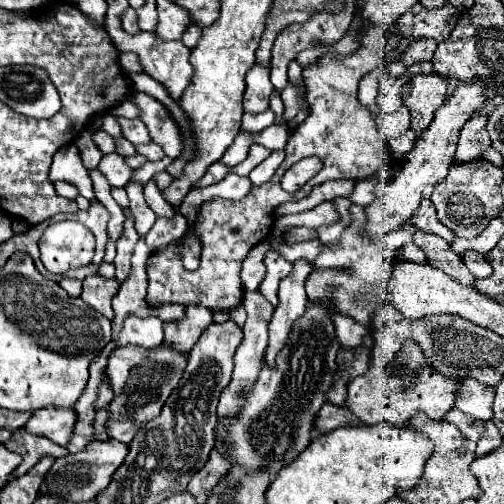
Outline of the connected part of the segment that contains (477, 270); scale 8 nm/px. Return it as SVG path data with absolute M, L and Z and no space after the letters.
M466 250L462 256L466 268L476 276L476 278L488 278L492 274L490 258L478 250Z

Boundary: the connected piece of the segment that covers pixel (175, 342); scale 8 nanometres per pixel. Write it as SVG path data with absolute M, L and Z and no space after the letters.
M188 306L184 320L164 324L162 346L172 346L172 350L186 356L192 350L192 346L198 342L200 334L212 322L214 322L212 312L208 308L204 308L204 306Z

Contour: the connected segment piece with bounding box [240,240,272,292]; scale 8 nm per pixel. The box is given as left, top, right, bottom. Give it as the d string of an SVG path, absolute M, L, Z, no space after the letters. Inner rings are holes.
M264 240L264 242L260 242L258 246L254 246L252 250L250 250L250 254L246 256L246 260L244 260L244 264L242 264L242 282L244 282L244 290L248 290L248 292L252 292L252 290L258 290L258 286L260 286L260 282L262 282L262 278L264 278L264 254L270 250L272 246L268 244L268 240Z

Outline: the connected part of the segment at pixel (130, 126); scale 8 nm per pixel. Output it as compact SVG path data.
M118 118L118 122L124 130L124 138L130 140L132 144L148 144L152 140L148 134L148 128L144 128L144 122L140 122L140 118L136 118L136 120Z

